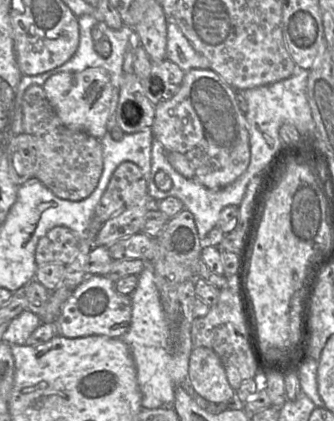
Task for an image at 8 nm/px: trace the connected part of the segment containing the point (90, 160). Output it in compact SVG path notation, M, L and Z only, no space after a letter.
M32 85L22 98L23 132L29 134L36 148L35 177L55 196L68 201L81 201L95 190L103 171L100 140L89 134L70 130L63 125L41 85Z

